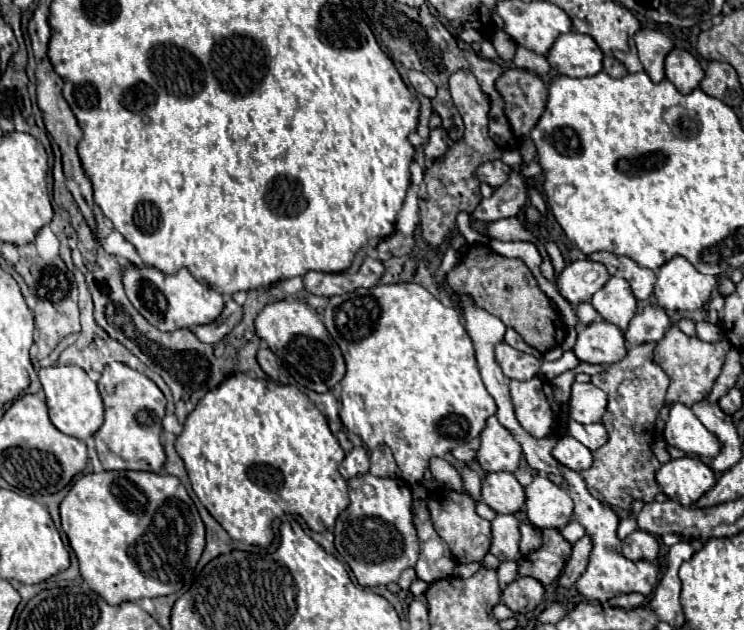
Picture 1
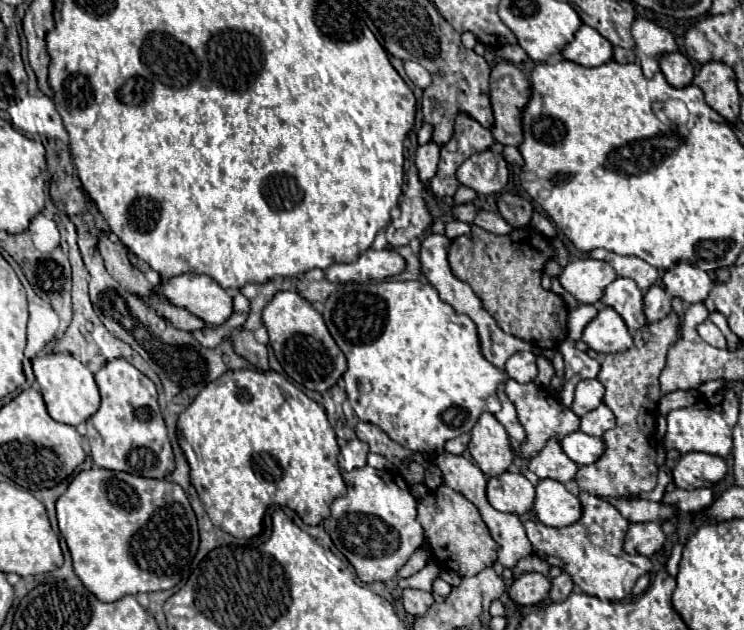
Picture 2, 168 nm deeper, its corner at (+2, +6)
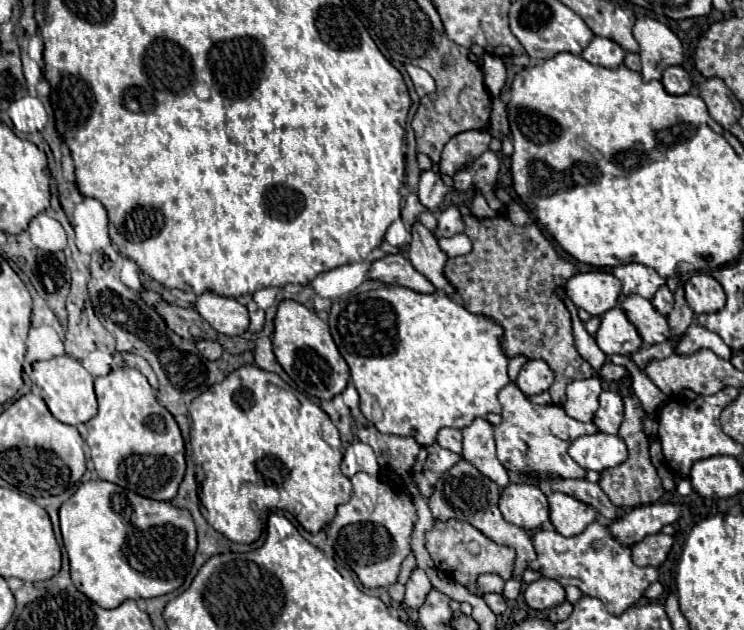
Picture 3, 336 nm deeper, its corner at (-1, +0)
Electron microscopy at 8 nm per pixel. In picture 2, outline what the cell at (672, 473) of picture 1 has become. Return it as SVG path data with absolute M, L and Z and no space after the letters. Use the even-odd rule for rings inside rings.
M689 452L679 458L671 470L673 484L683 490L695 490L705 486L715 486L727 474L727 464L723 458L703 452Z

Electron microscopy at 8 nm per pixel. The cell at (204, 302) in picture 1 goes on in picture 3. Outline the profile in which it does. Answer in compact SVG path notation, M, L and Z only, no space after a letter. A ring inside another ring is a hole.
M206 292L198 296L194 308L220 334L242 336L244 332L248 332L248 324L250 324L248 308L242 306L236 298L226 298Z

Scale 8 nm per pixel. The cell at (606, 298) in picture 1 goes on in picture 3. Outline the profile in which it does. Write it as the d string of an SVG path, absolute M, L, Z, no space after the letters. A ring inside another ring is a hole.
M626 296L622 302L622 310L630 318L630 322L638 328L644 342L660 344L660 342L674 340L666 316L662 316L652 306L650 300L644 300L642 296Z

